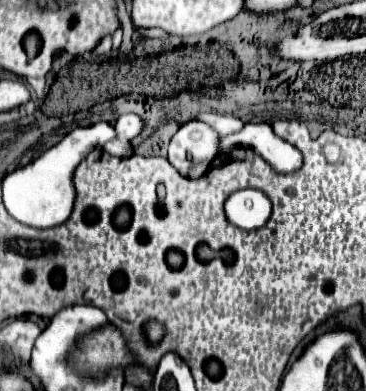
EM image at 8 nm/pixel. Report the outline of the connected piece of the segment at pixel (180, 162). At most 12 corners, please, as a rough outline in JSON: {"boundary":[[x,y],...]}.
{"boundary":[[204,121],[184,123],[168,145],[186,175],[218,155],[220,135]]}

